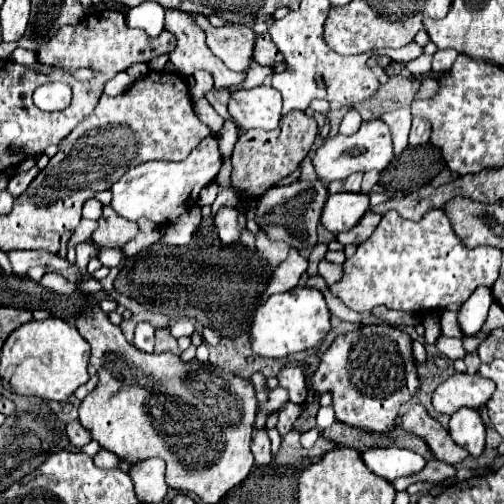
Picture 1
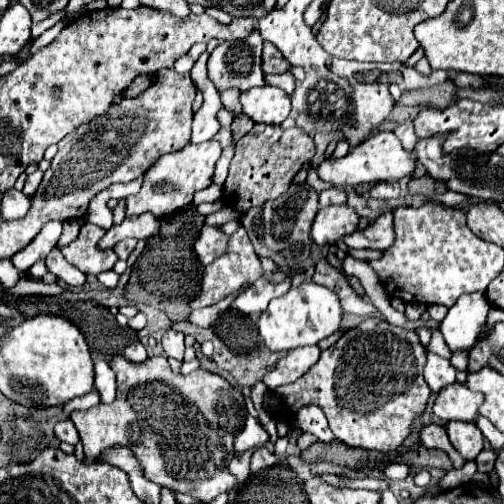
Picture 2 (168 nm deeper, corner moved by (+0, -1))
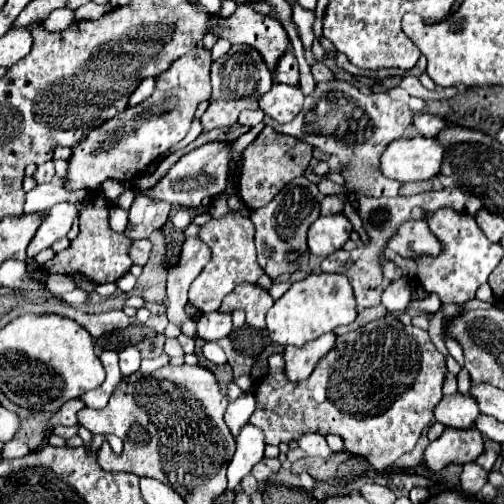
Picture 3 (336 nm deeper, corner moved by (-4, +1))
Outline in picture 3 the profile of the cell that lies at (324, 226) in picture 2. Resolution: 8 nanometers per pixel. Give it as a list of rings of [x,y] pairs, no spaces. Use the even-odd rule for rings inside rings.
[[[344,214],[320,216],[308,230],[308,248],[314,256],[330,256],[338,252],[350,238],[352,224]]]

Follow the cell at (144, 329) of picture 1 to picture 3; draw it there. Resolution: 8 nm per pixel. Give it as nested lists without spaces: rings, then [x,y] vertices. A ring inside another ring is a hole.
[[[128,346],[128,348],[122,348],[120,350],[120,370],[124,376],[130,376],[134,374],[138,368],[140,368],[140,352],[136,346]]]

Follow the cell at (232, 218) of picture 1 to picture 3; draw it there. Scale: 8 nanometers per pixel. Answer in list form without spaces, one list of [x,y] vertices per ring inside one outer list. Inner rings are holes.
[[[188,238],[182,244],[178,262],[172,264],[168,272],[168,288],[166,288],[166,300],[168,300],[168,320],[178,324],[182,334],[188,338],[196,338],[196,324],[186,316],[184,306],[188,302],[188,288],[194,282],[194,278],[202,272],[202,268],[210,262],[210,248],[198,238]]]

